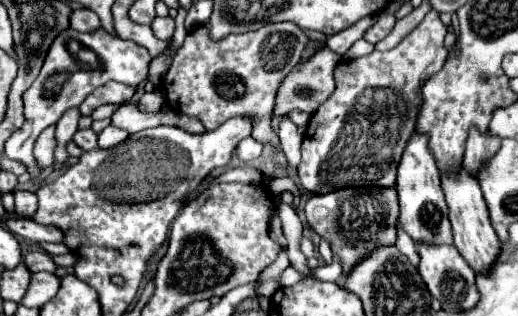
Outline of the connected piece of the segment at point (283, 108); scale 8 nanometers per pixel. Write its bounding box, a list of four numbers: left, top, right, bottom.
[276,48,342,116]

